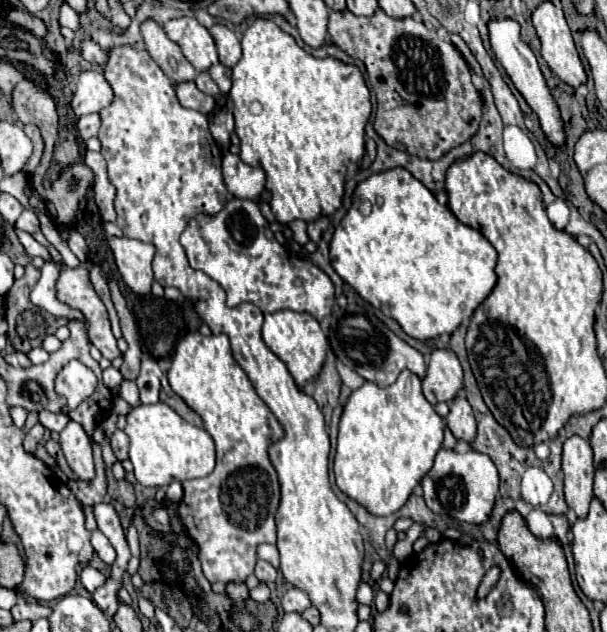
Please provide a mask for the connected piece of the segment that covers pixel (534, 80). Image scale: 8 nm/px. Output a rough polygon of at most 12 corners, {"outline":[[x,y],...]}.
{"outline":[[510,18],[488,24],[506,74],[538,114],[546,138],[566,148],[560,108],[536,56]]}

